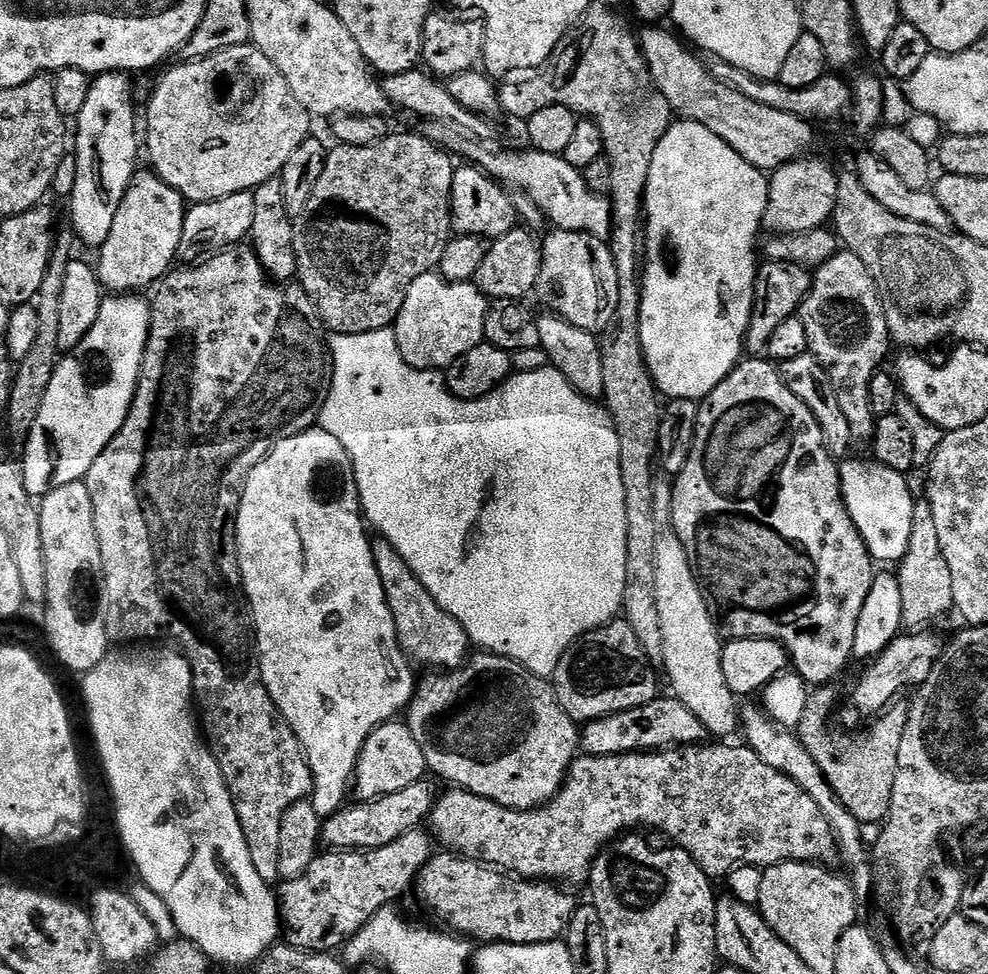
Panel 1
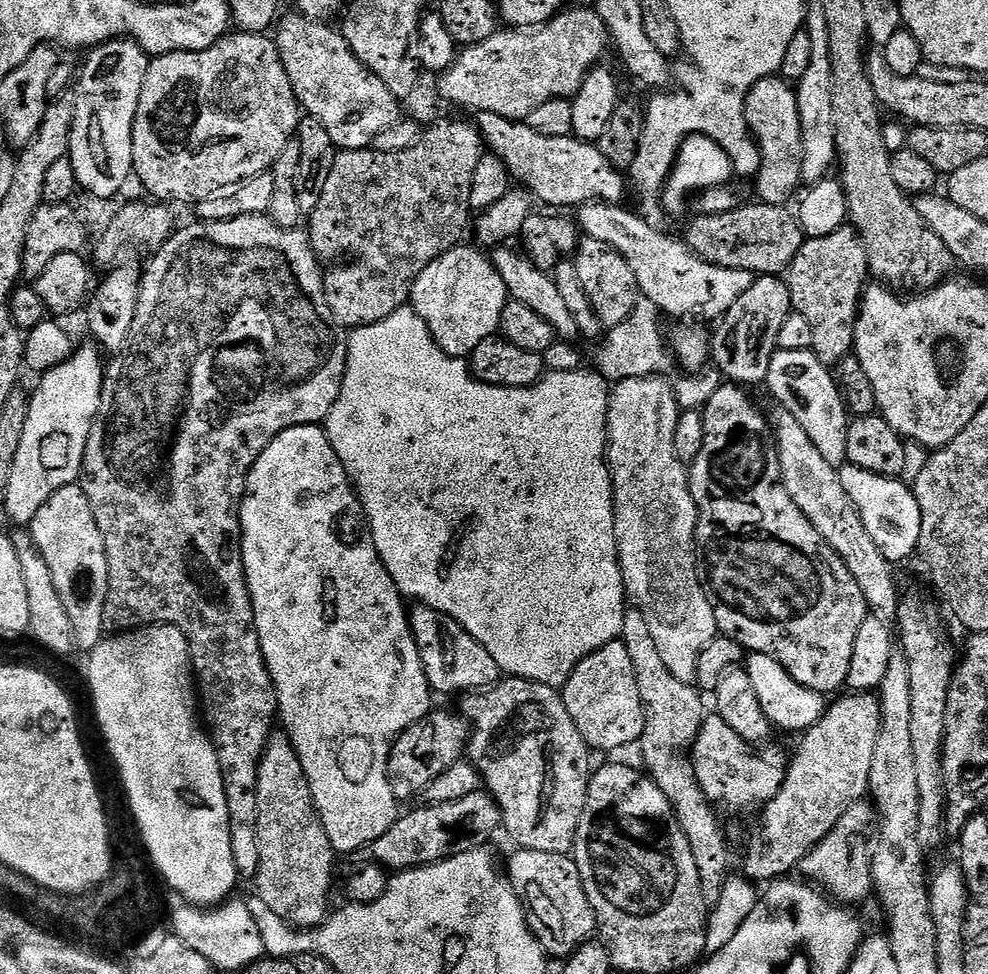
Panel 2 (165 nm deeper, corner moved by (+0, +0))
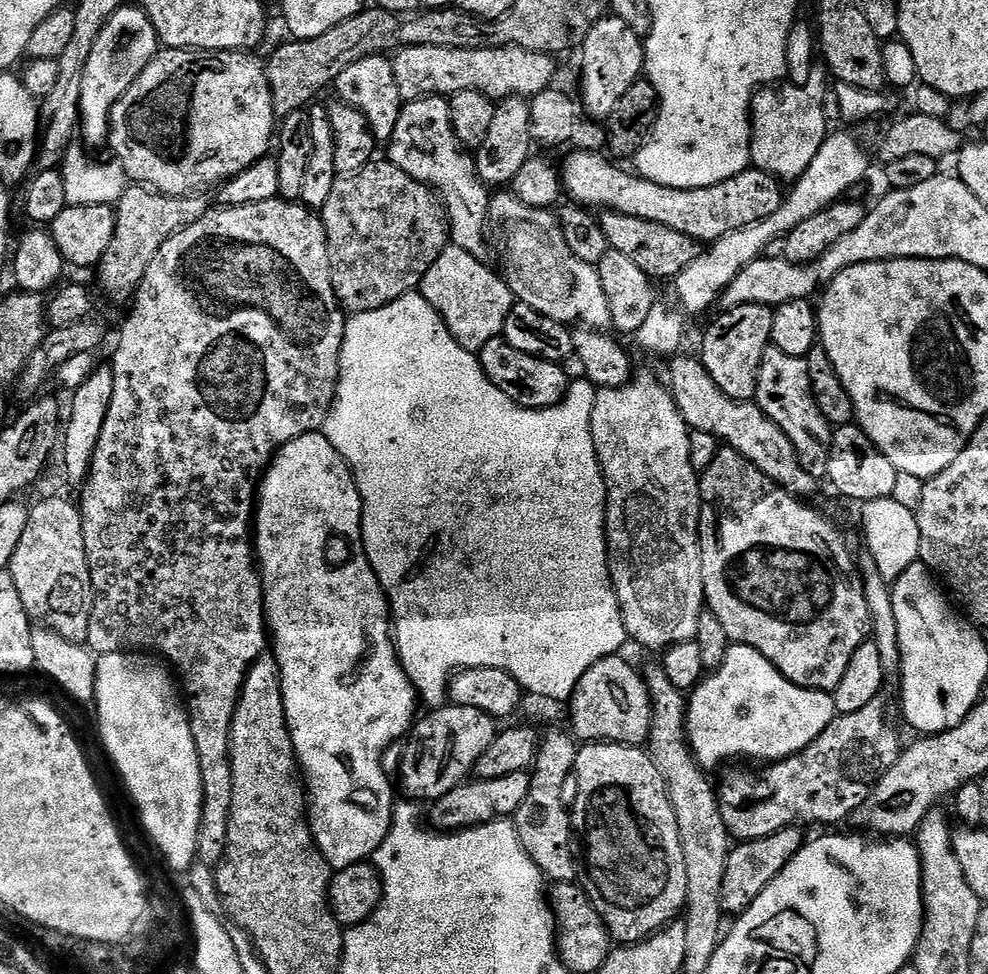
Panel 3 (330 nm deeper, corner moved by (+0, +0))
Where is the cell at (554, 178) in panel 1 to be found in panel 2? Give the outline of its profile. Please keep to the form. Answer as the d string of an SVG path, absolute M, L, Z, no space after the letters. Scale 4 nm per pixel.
M599 202L583 205L578 212L579 231L589 240L606 242L606 246L618 250L618 254L626 258L626 266L634 270L641 297L654 302L665 317L693 316L696 322L716 322L750 290L754 279L751 272L714 266L698 258L683 239L676 237L675 240L664 232L656 232L654 225L624 207Z

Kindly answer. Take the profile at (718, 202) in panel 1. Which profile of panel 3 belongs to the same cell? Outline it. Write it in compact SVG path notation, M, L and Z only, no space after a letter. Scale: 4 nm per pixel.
M817 66L808 84L780 82L761 88L752 97L753 153L764 152L764 171L781 182L795 182L814 162L814 154L822 150L822 142L830 135L828 116L824 113L824 76L825 69Z

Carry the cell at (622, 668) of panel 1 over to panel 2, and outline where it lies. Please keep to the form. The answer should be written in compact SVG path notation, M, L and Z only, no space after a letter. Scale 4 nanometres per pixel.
M620 639L612 640L582 658L582 662L578 662L578 666L564 683L562 695L566 710L570 710L570 718L574 718L574 726L578 726L578 734L582 734L589 749L616 752L627 744L635 745L644 732L644 707L642 694L638 694L638 678L634 678L634 665L630 662L630 654Z

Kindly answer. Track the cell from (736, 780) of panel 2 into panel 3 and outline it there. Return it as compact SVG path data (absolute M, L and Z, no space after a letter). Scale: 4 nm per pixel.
M881 694L862 706L854 714L837 714L826 726L826 730L810 746L806 746L785 760L769 763L761 772L736 772L732 776L732 788L719 789L720 813L728 827L733 841L757 840L778 830L791 828L800 819L804 824L840 824L844 819L855 817L857 810L864 805L866 798L875 790L876 783L888 771L894 762L898 762L902 751L900 728L894 717L888 713L887 695Z

